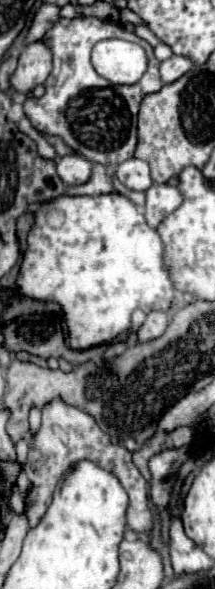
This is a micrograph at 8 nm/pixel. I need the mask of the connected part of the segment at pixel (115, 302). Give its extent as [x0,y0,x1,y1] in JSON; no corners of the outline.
[18,195,174,349]

